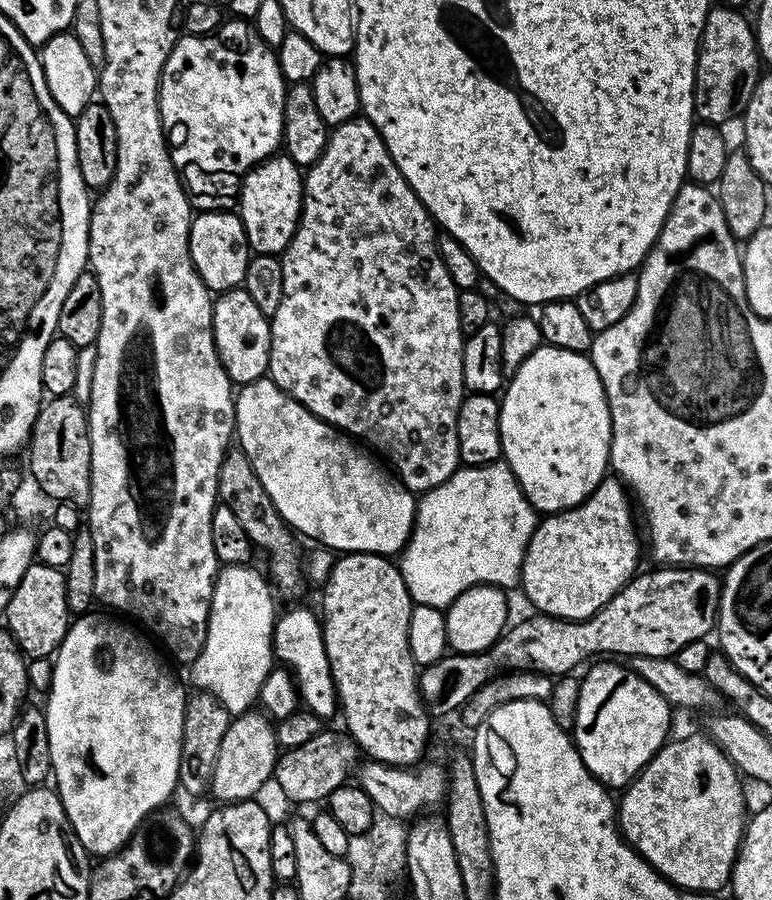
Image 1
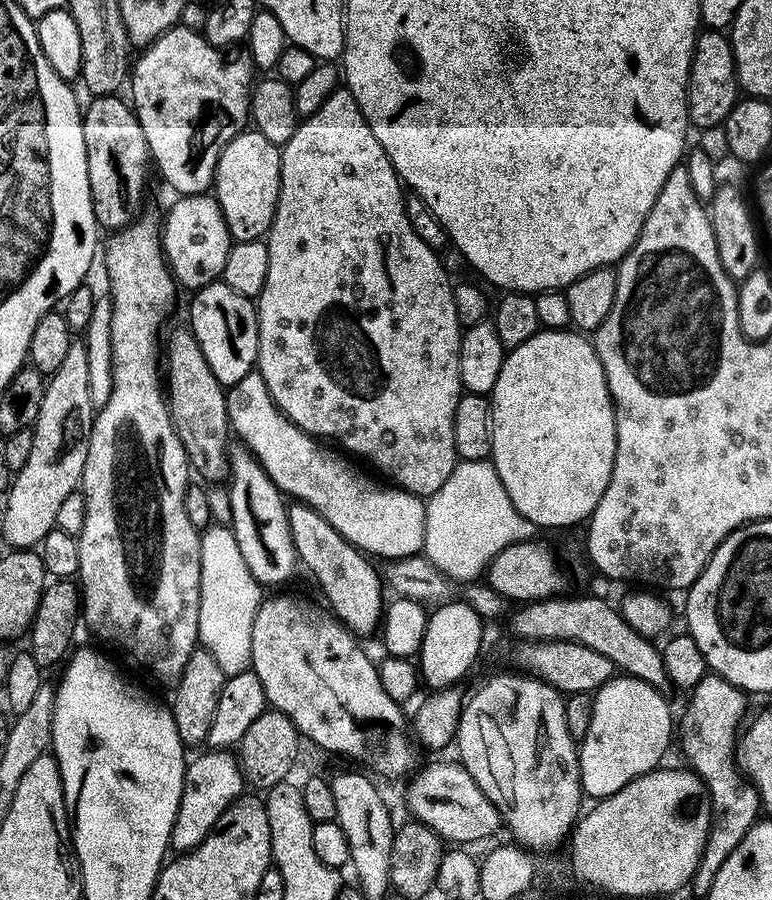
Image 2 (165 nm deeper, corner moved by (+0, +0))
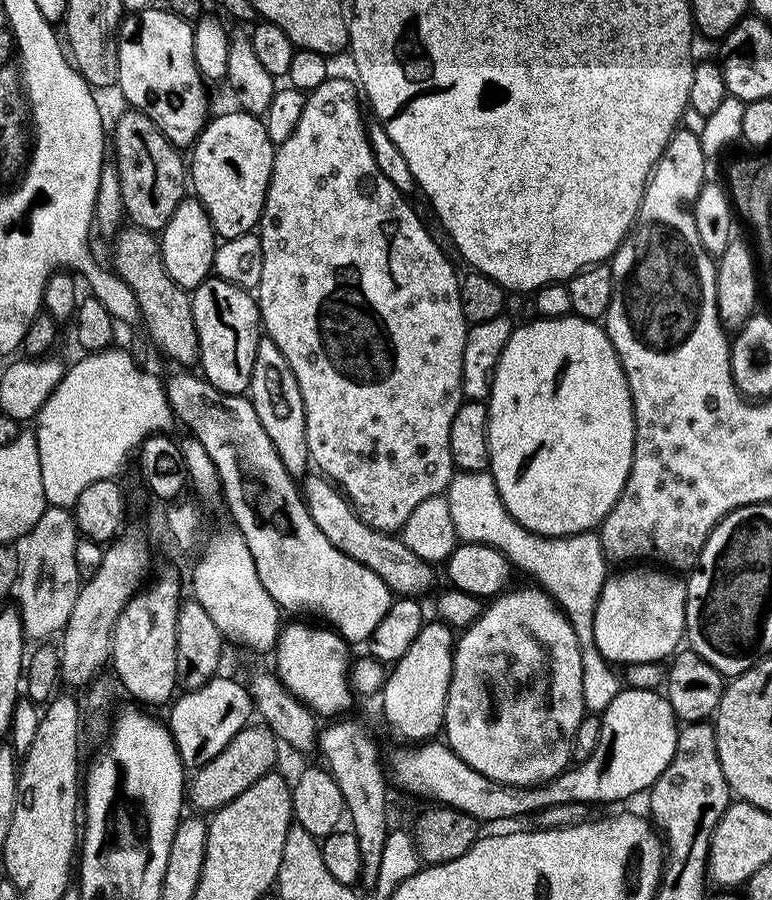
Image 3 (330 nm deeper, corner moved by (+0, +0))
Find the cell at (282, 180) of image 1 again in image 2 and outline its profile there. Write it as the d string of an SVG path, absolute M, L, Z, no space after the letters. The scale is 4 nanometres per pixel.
M241 130L222 150L216 167L214 195L226 218L233 241L267 237L280 193L280 148L255 130Z

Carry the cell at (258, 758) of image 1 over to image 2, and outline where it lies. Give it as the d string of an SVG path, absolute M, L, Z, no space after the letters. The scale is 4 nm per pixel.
M207 751L202 753L197 760L189 759L184 769L182 798L178 802L178 814L172 827L171 843L171 847L180 854L191 852L193 848L197 848L211 834L218 818L222 818L225 810L235 800L240 799L246 788L240 761L231 751Z

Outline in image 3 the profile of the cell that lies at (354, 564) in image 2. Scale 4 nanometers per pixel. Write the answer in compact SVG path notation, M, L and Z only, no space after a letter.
M262 336L255 348L248 398L254 406L254 414L258 414L258 422L262 422L262 430L266 430L266 438L274 442L282 466L286 466L293 478L303 477L310 468L306 446L306 406L302 405L302 394L289 362L267 336Z

